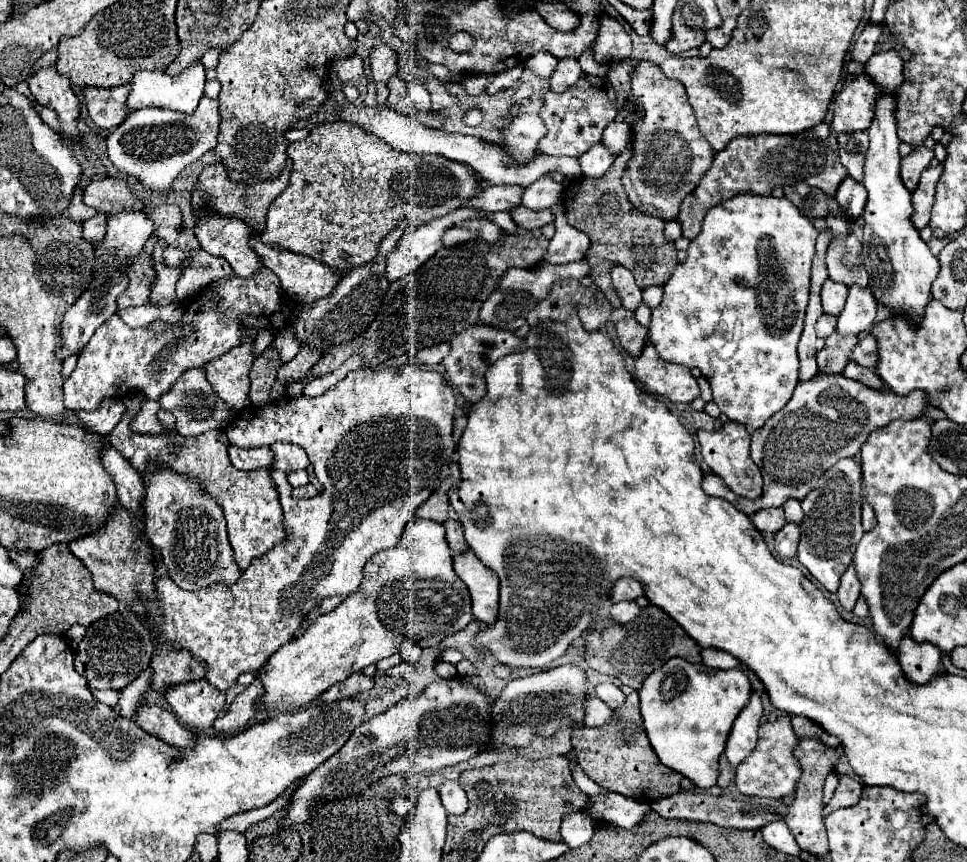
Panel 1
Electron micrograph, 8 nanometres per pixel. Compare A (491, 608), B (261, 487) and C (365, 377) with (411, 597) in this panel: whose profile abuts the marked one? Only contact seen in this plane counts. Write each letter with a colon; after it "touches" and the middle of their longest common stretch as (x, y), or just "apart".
A: touches (465, 586)
B: apart
C: touches (375, 554)

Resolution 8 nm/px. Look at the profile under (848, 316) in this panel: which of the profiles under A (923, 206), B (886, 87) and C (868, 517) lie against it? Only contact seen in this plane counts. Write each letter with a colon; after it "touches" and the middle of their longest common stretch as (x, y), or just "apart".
A: apart
B: touches (873, 295)
C: apart

